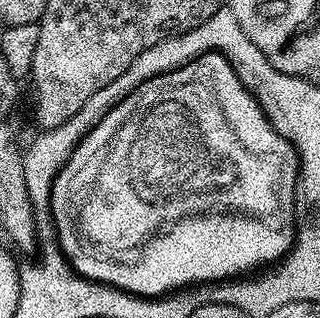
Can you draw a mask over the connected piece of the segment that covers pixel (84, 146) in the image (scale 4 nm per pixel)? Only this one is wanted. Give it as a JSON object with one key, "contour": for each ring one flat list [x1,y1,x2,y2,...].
{"contour":[[215,51,201,53,195,61,188,62,176,71,161,73,158,77,140,83,136,91,132,91,119,105,114,105,107,111,104,119,100,119,100,123,96,123,74,148,74,153,56,175,50,192,50,210,58,232,58,244,62,246,62,253,75,273,81,273,92,281,100,281,103,285,112,285,115,289,124,289,127,293,137,293,140,297,161,297,183,287,218,283,223,279,246,275,242,273,277,263,290,252,294,246,296,218,294,205,283,205,282,201,282,172,285,171,286,164,280,155,268,151,268,147,258,146,258,133,262,133,262,129,258,129,258,125,262,125,258,117,266,116,258,105,250,109,254,101,246,101,249,93,240,83,234,68,221,53]]}

